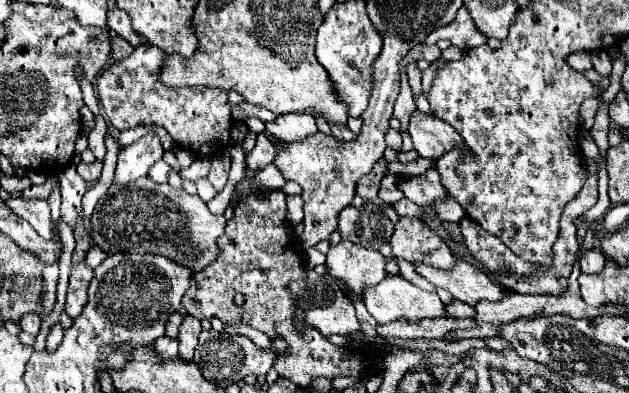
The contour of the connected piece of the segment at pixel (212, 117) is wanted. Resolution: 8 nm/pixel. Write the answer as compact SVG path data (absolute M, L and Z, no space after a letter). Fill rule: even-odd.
M138 45L128 57L98 75L98 95L114 129L124 131L138 125L162 125L172 139L200 157L224 149L230 141L230 103L222 89L172 89L162 85L160 69L168 55L154 45Z

